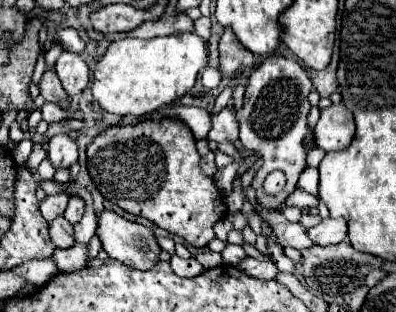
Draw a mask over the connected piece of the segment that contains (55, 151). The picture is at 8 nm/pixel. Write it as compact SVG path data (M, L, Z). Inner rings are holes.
M67 134L53 136L47 156L55 168L69 168L77 162L77 142L71 140Z

